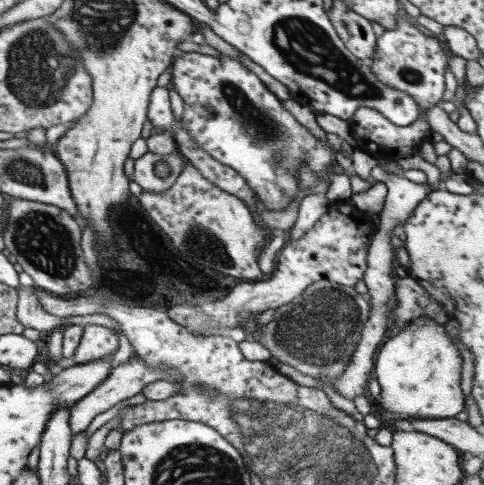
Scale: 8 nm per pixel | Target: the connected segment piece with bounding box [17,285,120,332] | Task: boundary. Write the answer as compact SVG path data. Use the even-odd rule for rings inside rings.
M21 285L17 288L17 293L19 294L17 317L26 328L35 328L44 332L44 330L52 330L70 324L82 327L87 324L98 324L119 332L119 322L103 313L60 318L60 316L54 316L45 311L34 289Z

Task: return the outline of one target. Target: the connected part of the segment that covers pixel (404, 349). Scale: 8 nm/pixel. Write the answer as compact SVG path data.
M418 317L412 319L409 325L402 327L396 334L382 345L378 358L373 368L380 386L382 401L376 402L374 411L378 417L384 417L386 426L395 426L396 431L407 428L404 420L419 419L443 419L456 416L464 410L465 395L460 387L462 376L461 346L454 343L445 324L433 321L432 317Z

